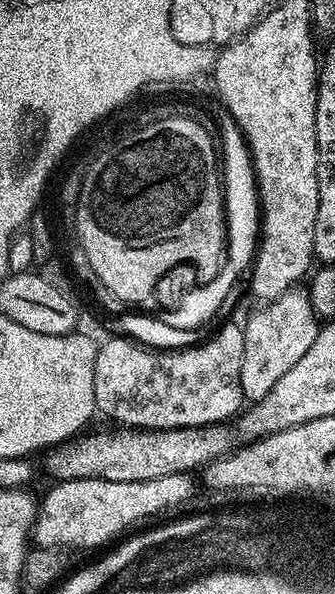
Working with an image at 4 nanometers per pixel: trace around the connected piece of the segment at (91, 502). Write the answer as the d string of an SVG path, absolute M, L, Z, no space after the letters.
M177 473L176 475L163 475L161 479L148 479L140 483L112 483L108 479L72 479L71 481L60 481L51 484L46 498L41 498L38 506L38 517L34 520L32 530L32 541L35 546L44 549L98 549L101 545L109 546L113 537L121 538L127 531L133 530L137 521L145 517L154 517L157 513L166 513L185 501L194 497L195 478L188 473Z

